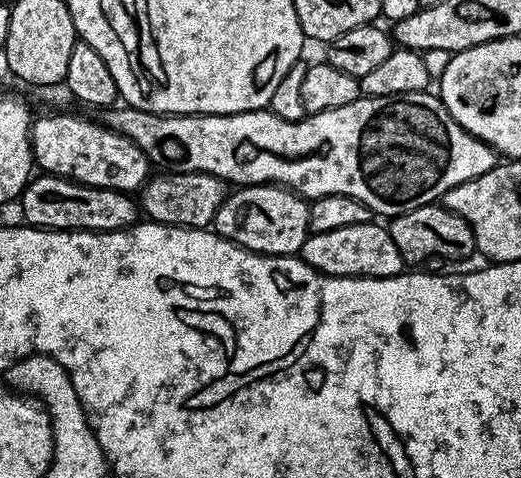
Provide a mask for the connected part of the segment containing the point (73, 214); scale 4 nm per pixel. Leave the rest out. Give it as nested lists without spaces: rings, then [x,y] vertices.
[[[48,174],[30,179],[20,194],[20,204],[26,225],[58,232],[123,232],[139,220],[139,204],[130,193],[76,184],[74,180]]]

